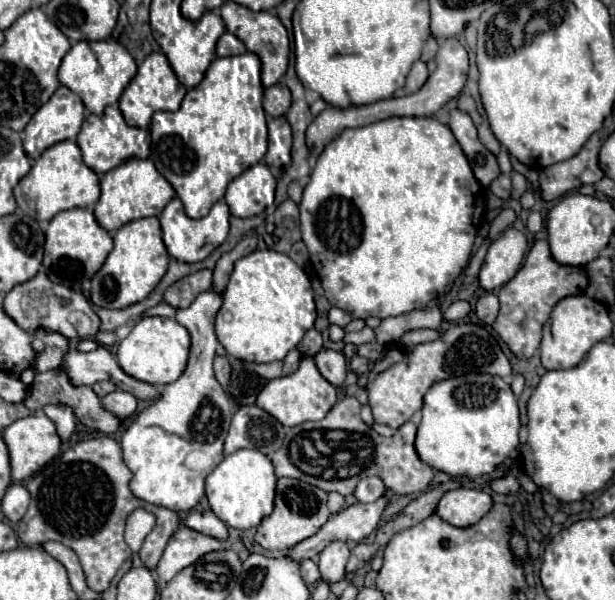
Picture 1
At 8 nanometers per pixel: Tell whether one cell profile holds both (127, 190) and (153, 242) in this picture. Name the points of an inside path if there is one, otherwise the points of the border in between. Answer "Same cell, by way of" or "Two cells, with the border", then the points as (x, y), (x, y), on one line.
Two cells, with the border (112, 235), (114, 235), (123, 225), (125, 225), (125, 223), (130, 223), (135, 219), (142, 219), (145, 217), (159, 218)

